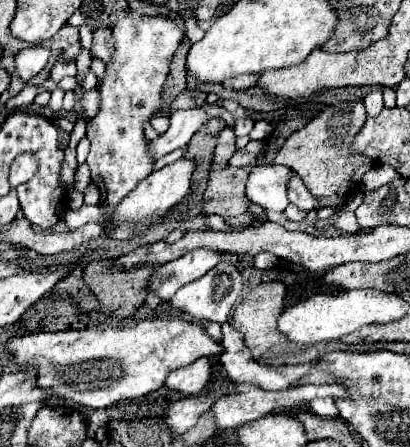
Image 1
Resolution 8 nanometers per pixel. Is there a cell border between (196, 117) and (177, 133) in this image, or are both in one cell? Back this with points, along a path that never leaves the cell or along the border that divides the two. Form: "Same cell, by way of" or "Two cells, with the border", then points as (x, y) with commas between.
Same cell, by way of (178, 122)

